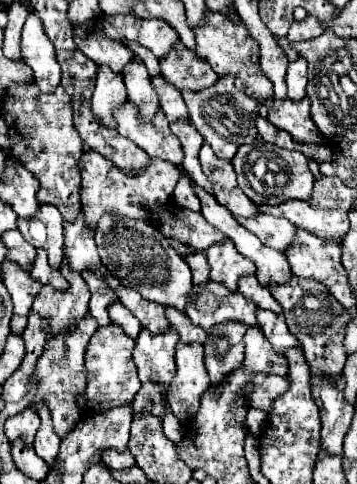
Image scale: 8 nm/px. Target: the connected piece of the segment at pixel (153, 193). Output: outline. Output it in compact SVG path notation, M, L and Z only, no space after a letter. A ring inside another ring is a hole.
M87 150L83 154L79 166L83 176L83 196L81 196L83 214L85 214L85 224L91 230L97 230L99 218L107 212L115 216L125 216L131 220L147 220L147 222L153 222L153 218L157 218L159 222L159 216L167 210L167 202L171 200L173 188L179 178L177 166L163 160L151 160L151 164L141 174L127 176L111 162L107 162L107 158L103 158L93 150Z

